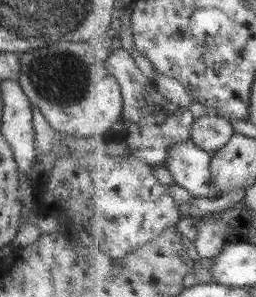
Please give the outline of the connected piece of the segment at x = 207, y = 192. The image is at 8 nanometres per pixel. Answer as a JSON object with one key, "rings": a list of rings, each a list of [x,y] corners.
{"rings":[[[183,141],[171,146],[166,168],[177,185],[182,186],[193,197],[219,197],[217,184],[212,174],[213,153],[200,145]]]}

